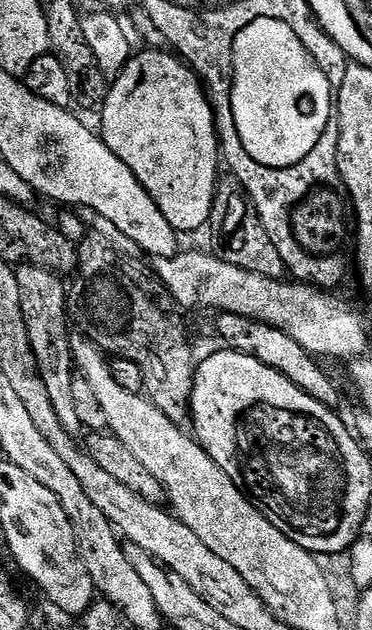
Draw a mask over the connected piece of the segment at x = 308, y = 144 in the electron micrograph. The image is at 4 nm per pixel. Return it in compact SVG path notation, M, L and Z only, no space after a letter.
M263 16L261 20L253 22L251 28L247 32L241 32L237 38L237 46L235 46L235 58L231 60L231 72L235 70L235 94L231 95L231 116L233 117L233 129L235 131L236 141L241 142L241 146L246 150L248 157L252 161L260 165L286 167L297 166L311 153L316 151L322 144L321 137L325 134L325 129L330 129L331 123L335 118L335 86L329 83L329 74L321 67L323 64L333 64L333 52L329 50L327 40L319 40L319 42L287 42L287 32L271 32L271 16Z

